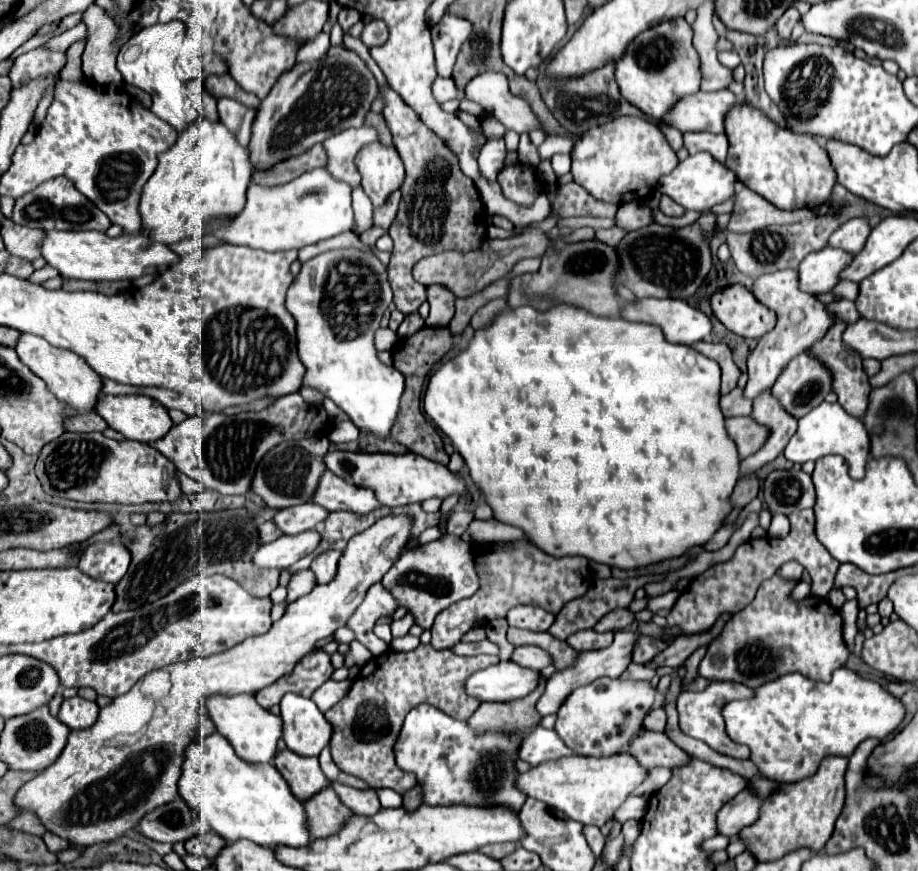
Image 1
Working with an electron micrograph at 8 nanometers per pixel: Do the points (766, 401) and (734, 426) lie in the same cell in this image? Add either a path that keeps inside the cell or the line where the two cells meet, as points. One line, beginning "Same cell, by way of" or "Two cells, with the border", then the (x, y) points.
Two cells, with the border (741, 460), (745, 460), (748, 456), (752, 457), (752, 454), (763, 449), (771, 434), (767, 426), (760, 424), (755, 418), (751, 417)

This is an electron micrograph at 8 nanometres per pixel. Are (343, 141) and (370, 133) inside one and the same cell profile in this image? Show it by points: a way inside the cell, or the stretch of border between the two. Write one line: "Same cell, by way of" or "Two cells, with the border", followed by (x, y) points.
Same cell, by way of (357, 138)

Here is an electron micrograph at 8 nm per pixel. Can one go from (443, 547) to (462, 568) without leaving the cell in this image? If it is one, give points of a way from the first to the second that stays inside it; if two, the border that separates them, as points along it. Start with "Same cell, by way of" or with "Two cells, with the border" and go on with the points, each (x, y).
Same cell, by way of (452, 562)

